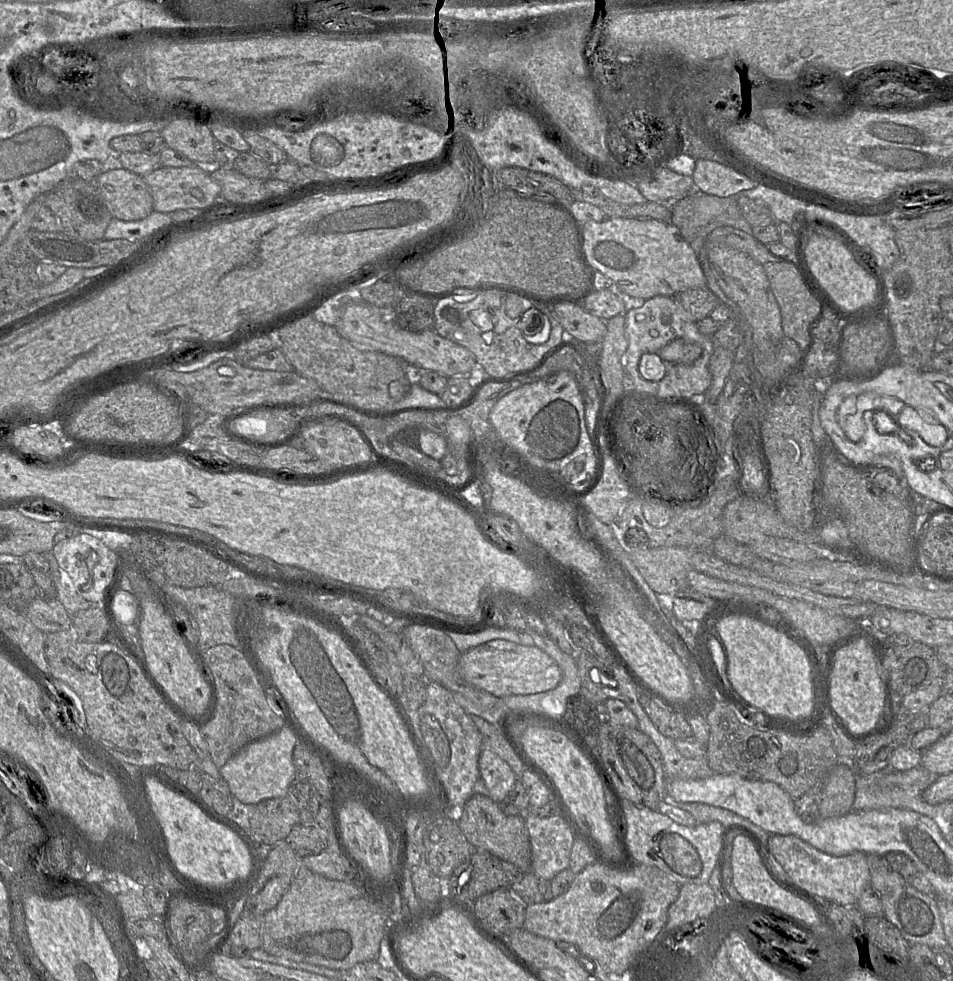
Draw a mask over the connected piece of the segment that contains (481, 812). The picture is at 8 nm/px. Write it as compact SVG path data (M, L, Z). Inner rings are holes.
M473 794L459 812L458 826L476 850L485 850L512 863L522 872L530 870L531 847L524 815L507 816L490 797Z

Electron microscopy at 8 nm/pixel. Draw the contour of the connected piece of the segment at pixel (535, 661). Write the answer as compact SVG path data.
M492 640L462 653L460 673L469 684L497 698L546 692L562 679L560 667L546 652L507 640Z

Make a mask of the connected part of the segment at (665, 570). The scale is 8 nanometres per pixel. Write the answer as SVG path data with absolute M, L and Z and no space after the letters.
M630 528L626 532L626 541L629 543L631 547L631 552L629 553L631 560L633 561L634 565L643 575L647 583L650 587L660 595L665 596L674 596L677 593L681 593L684 590L691 589L689 587L689 574L691 571L694 570L692 565L692 555L697 550L710 550L710 549L687 549L686 547L658 547L658 548L651 548L648 544L637 544L636 541L632 537Z

